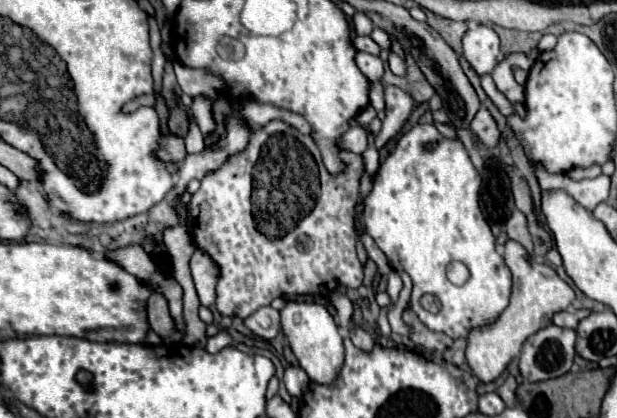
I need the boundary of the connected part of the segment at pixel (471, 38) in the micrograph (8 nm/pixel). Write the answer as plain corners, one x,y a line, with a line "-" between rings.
472,25
466,31
462,45
464,45
464,57
468,59
472,69
478,73
478,77
494,71
494,67
498,63
498,53
500,53
500,49
498,49
500,41
492,27

